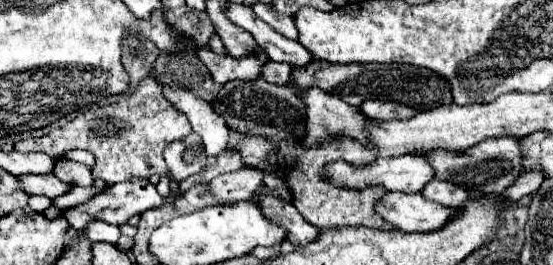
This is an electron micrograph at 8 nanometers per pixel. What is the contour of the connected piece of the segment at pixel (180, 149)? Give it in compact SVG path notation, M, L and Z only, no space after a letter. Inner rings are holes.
M195 132L181 140L171 142L165 148L163 156L169 166L171 178L175 182L183 182L185 178L197 174L205 166L205 160L207 160L207 156L203 154L203 142Z

